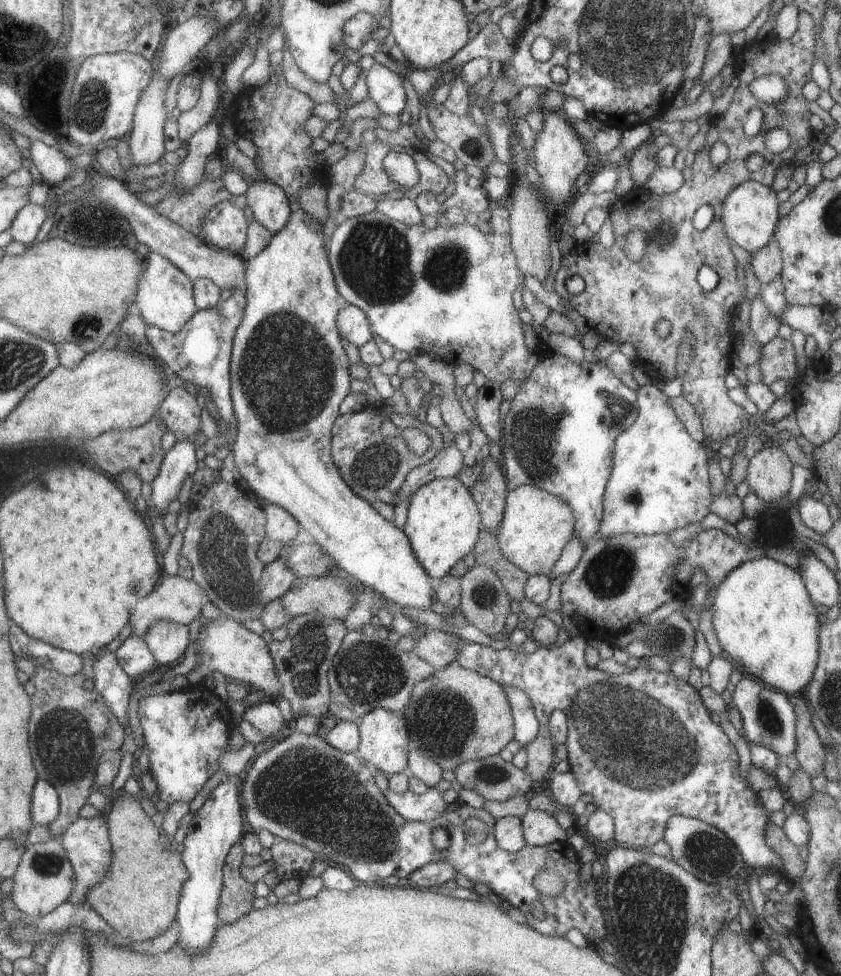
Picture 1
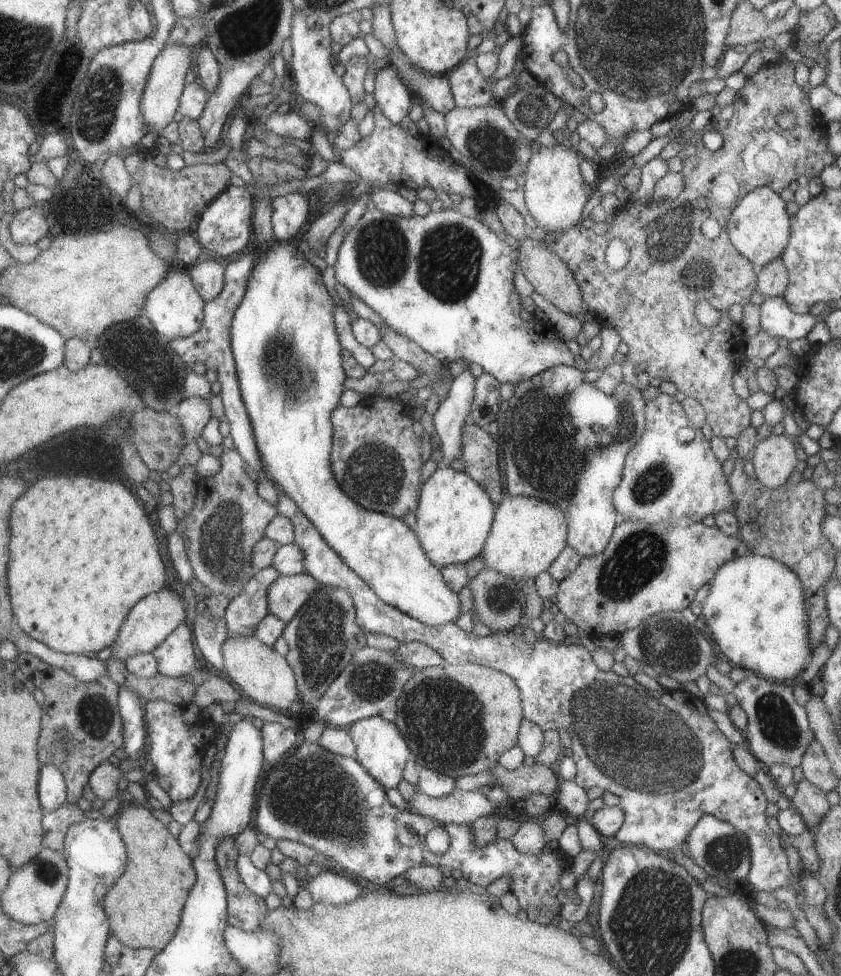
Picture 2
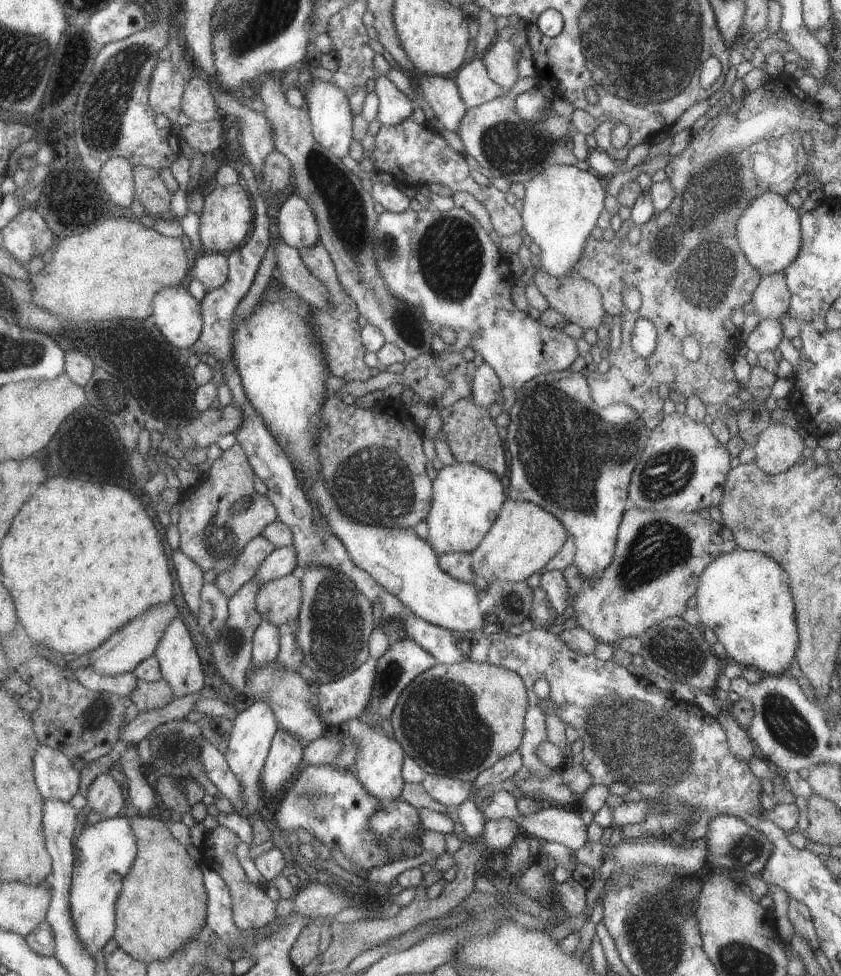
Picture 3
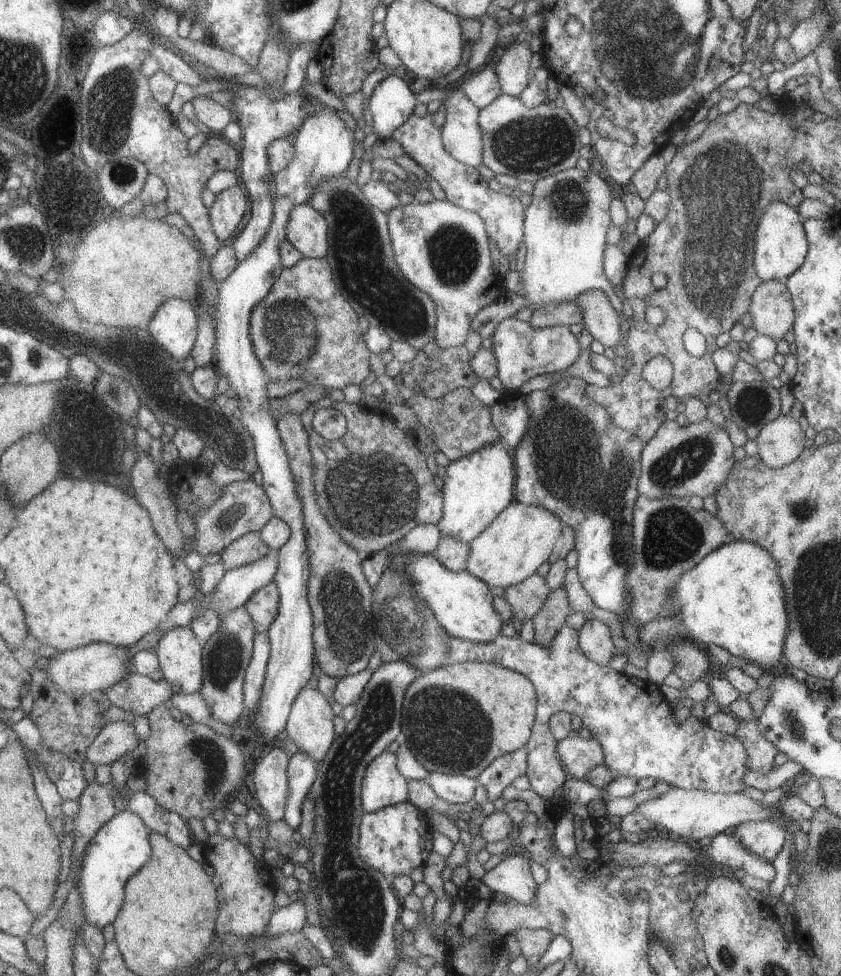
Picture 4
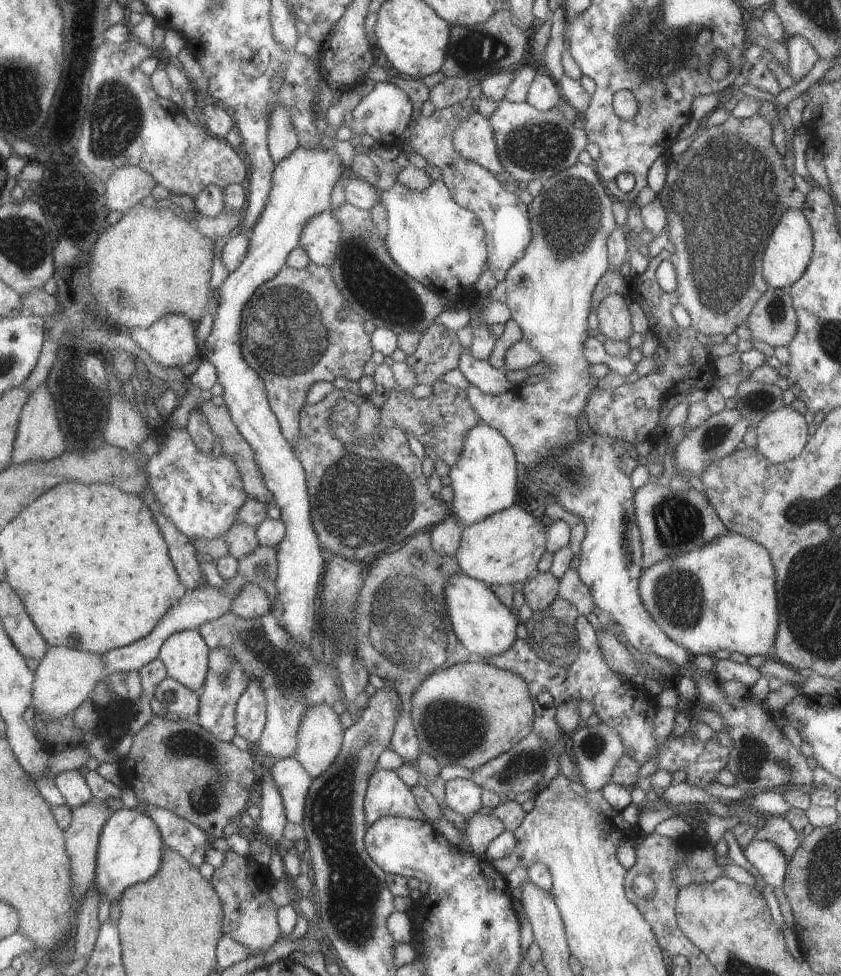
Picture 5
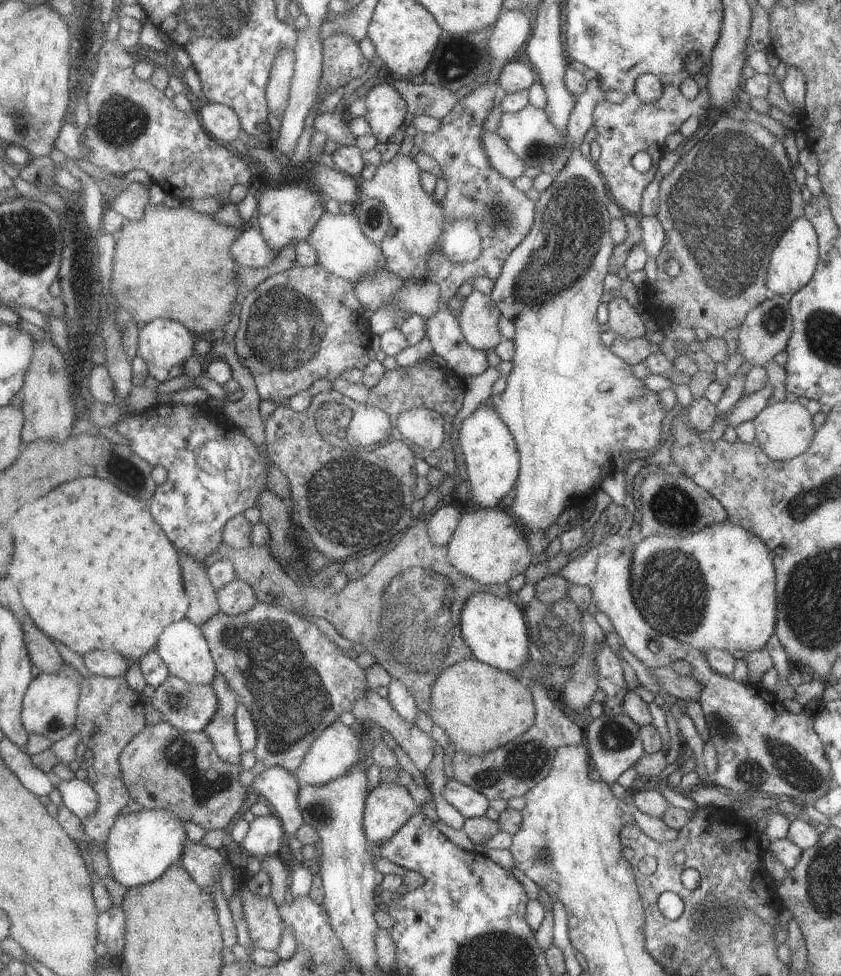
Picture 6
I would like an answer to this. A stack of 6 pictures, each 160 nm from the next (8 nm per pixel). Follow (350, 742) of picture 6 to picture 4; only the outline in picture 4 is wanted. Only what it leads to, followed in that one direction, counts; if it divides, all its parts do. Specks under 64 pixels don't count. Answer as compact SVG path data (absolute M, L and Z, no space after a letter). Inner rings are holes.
M307 685L291 702L282 737L292 740L299 752L311 756L311 760L318 765L336 738L333 728L334 717L333 710L327 703L327 697Z

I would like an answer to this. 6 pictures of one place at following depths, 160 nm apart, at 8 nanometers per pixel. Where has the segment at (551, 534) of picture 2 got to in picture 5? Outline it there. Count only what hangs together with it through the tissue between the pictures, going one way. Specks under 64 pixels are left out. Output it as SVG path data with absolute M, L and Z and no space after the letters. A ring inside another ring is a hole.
M513 504L479 522L462 527L461 540L455 550L455 561L462 574L479 580L487 586L514 585L526 581L535 572L545 550L545 526L538 512L527 512Z

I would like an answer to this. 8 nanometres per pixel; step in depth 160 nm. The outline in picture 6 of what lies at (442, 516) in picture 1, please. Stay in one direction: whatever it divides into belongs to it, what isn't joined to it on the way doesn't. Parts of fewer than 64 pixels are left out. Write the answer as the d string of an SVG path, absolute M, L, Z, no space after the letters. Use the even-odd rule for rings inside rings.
M486 400L462 421L458 442L463 453L471 504L481 509L499 507L499 500L516 484L519 455L512 434Z

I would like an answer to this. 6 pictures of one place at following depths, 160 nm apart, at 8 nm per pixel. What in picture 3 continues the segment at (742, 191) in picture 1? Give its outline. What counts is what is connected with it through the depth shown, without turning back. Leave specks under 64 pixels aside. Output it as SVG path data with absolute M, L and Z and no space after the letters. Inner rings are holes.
M773 192L757 196L739 216L735 224L735 238L747 263L751 264L761 277L781 272L798 256L801 246L799 218L800 215L787 204L785 197Z

